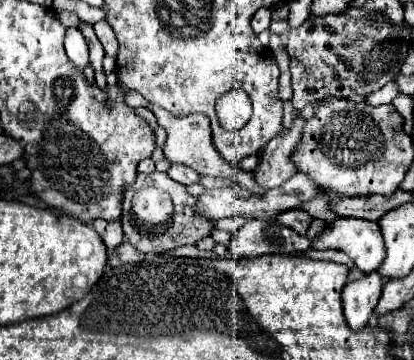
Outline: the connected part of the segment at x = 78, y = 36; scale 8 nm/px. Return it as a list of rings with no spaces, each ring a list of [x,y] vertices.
[[[68,29],[64,45],[70,63],[78,69],[78,73],[84,73],[84,69],[88,67],[88,45],[84,41],[84,35],[78,29]]]

